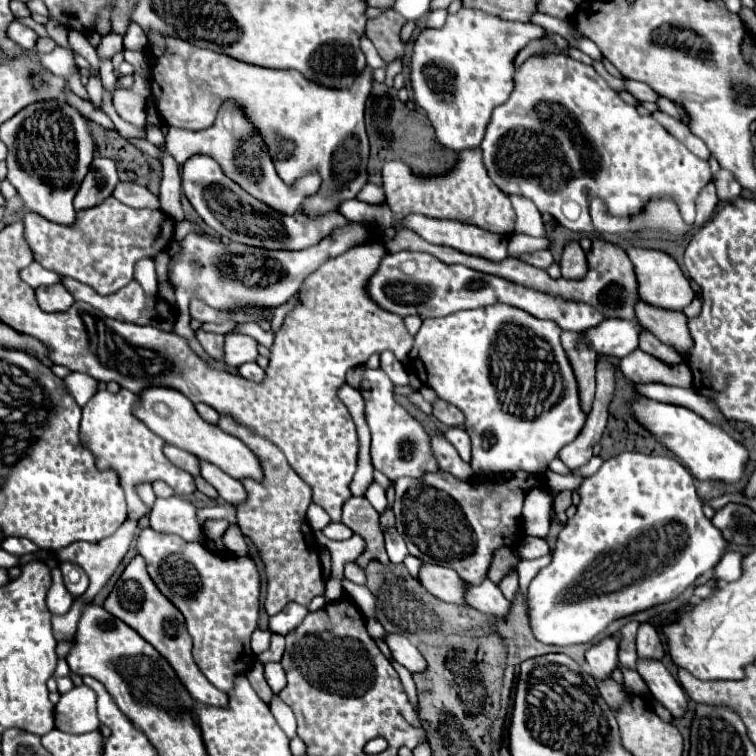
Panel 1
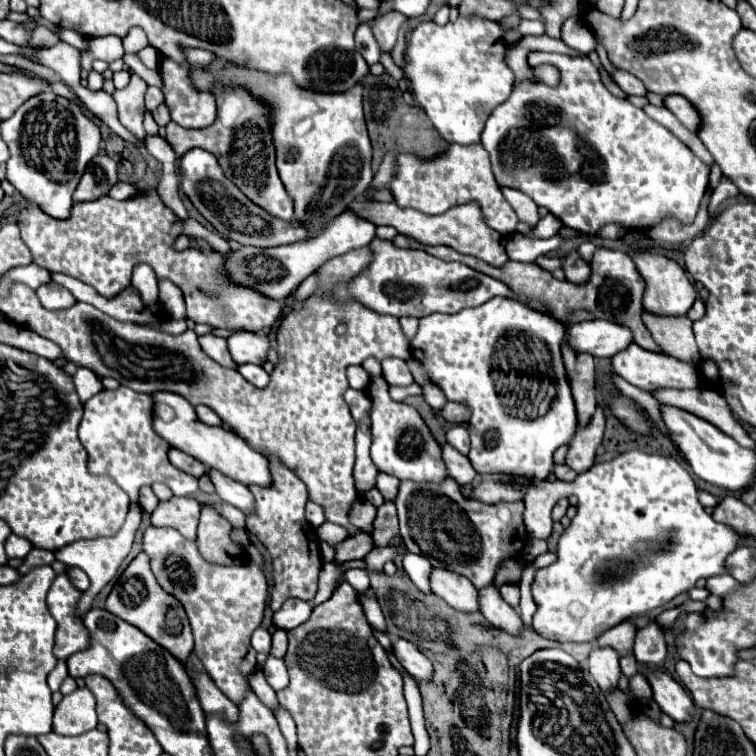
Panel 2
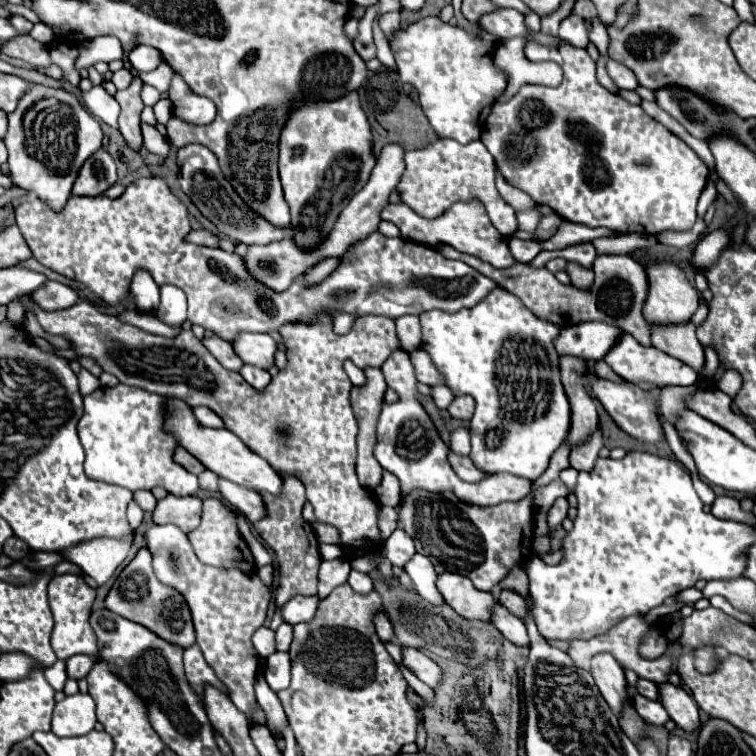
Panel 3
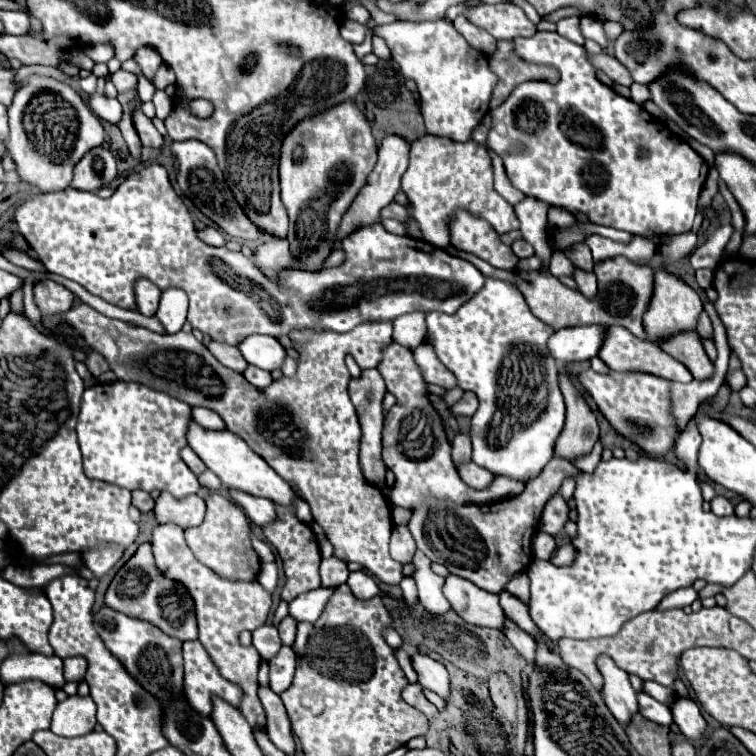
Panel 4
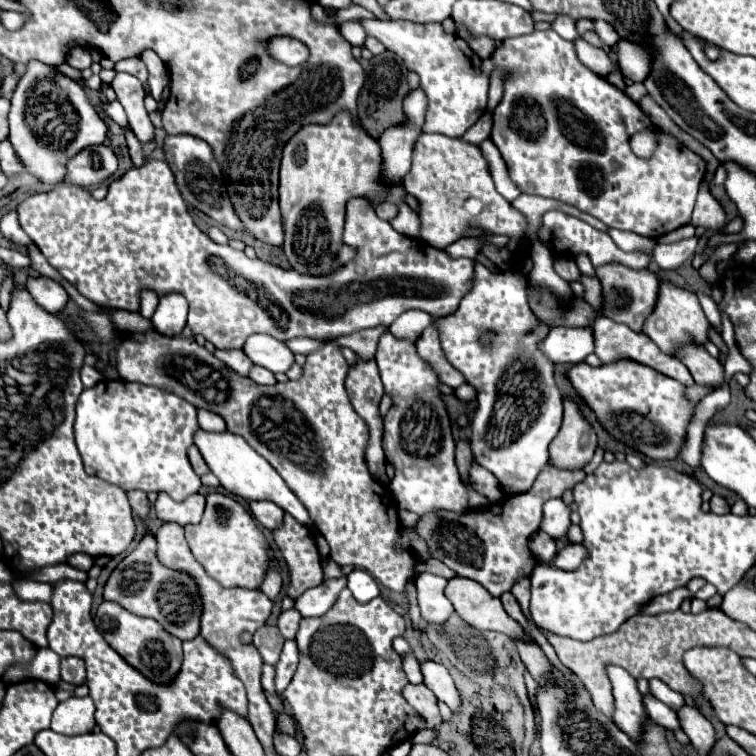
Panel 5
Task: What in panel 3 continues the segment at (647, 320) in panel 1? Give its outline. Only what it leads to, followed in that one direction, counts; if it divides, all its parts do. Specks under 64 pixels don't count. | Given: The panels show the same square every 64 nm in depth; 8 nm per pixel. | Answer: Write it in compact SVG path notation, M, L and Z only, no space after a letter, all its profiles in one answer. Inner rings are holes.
M652 324L652 346L692 366L696 372L704 366L704 348L696 340L696 326L686 324Z

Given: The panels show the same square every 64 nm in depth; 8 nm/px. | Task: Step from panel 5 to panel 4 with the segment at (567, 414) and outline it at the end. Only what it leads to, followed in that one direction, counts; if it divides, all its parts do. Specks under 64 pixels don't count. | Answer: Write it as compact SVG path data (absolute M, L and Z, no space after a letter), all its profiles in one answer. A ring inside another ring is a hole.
M566 368L560 370L560 390L566 400L566 426L556 442L556 454L576 460L576 456L588 454L592 444L596 444L598 422L582 392L570 382Z

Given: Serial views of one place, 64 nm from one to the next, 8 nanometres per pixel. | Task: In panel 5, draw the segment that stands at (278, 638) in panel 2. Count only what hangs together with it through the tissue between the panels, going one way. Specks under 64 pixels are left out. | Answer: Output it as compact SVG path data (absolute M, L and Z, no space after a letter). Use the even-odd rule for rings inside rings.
M290 608L290 610L282 612L282 614L280 614L280 618L278 618L280 634L282 634L286 640L292 640L292 638L296 636L296 632L298 632L298 624L300 624L300 620L302 620L302 616L300 616L300 614L296 614L296 610L294 610L294 608Z

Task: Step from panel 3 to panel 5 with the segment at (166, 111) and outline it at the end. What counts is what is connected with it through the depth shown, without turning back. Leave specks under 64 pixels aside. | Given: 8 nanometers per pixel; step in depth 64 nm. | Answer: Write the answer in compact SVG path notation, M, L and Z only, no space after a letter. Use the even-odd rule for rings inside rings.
M144 50L140 54L140 58L148 68L148 84L152 88L150 94L158 102L158 112L162 112L166 106L166 100L162 94L164 94L164 88L169 85L167 66L164 66L164 62L160 60L160 56L154 50Z

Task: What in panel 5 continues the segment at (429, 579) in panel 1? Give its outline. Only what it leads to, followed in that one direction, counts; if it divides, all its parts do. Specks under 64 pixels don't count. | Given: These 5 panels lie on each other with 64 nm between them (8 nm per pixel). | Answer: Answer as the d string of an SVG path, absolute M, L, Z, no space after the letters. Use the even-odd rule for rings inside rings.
M452 578L444 588L446 598L462 620L480 630L494 630L513 640L532 640L506 612L500 600L468 578Z

